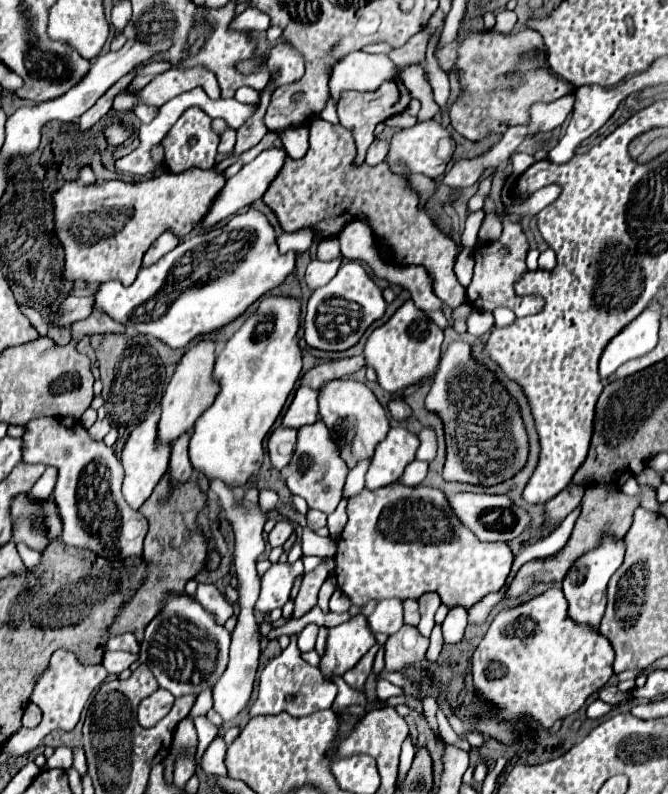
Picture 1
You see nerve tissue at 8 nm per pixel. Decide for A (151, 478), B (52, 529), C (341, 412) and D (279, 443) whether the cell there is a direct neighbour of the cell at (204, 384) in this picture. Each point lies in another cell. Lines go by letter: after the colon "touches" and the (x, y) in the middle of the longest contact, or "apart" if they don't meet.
A: touches (156, 430)
B: apart
C: apart
D: apart

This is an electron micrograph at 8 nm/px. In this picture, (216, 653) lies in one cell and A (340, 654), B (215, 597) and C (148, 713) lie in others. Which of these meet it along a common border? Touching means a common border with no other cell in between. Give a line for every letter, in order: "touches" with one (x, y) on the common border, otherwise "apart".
A: apart
B: touches (208, 610)
C: touches (167, 690)

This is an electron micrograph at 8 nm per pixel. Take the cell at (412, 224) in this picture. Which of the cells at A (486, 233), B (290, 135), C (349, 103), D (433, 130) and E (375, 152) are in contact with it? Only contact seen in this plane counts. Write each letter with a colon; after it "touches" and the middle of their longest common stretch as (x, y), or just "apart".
A: apart
B: touches (306, 146)
C: touches (354, 142)
D: touches (394, 171)
E: touches (374, 166)

